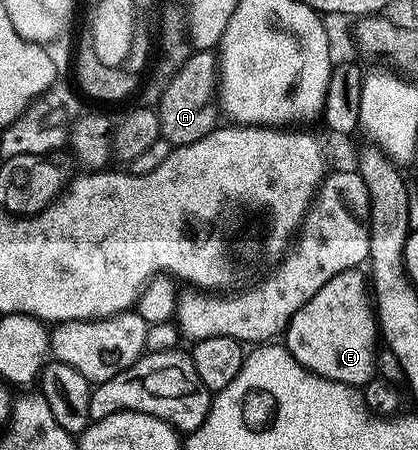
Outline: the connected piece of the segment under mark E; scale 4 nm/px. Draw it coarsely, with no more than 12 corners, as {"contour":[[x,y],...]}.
{"contour":[[360,269],[339,272],[283,345],[309,370],[364,387],[379,327]]}

